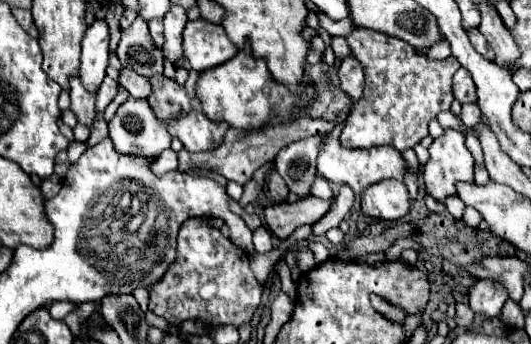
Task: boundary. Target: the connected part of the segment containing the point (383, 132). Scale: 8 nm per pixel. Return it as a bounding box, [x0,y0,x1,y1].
[341,25,461,151]

